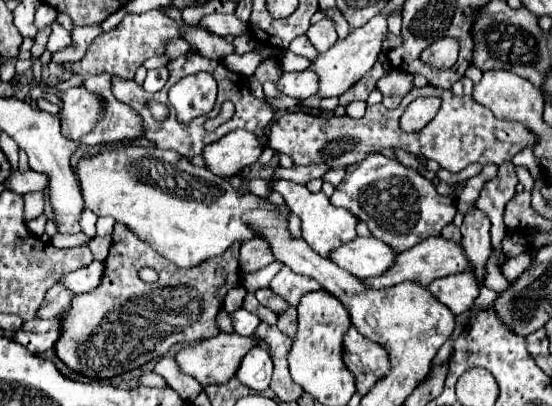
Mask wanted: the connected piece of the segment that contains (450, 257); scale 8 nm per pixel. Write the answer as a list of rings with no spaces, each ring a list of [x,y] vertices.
[[[443,237],[437,239],[425,239],[425,243],[419,243],[417,247],[411,247],[409,251],[403,251],[401,255],[395,257],[395,263],[389,271],[373,277],[373,279],[363,279],[369,289],[383,289],[383,287],[393,287],[403,281],[415,281],[423,287],[427,287],[431,281],[455,273],[463,273],[469,269],[469,263],[465,263],[465,255],[457,243],[445,241]]]

